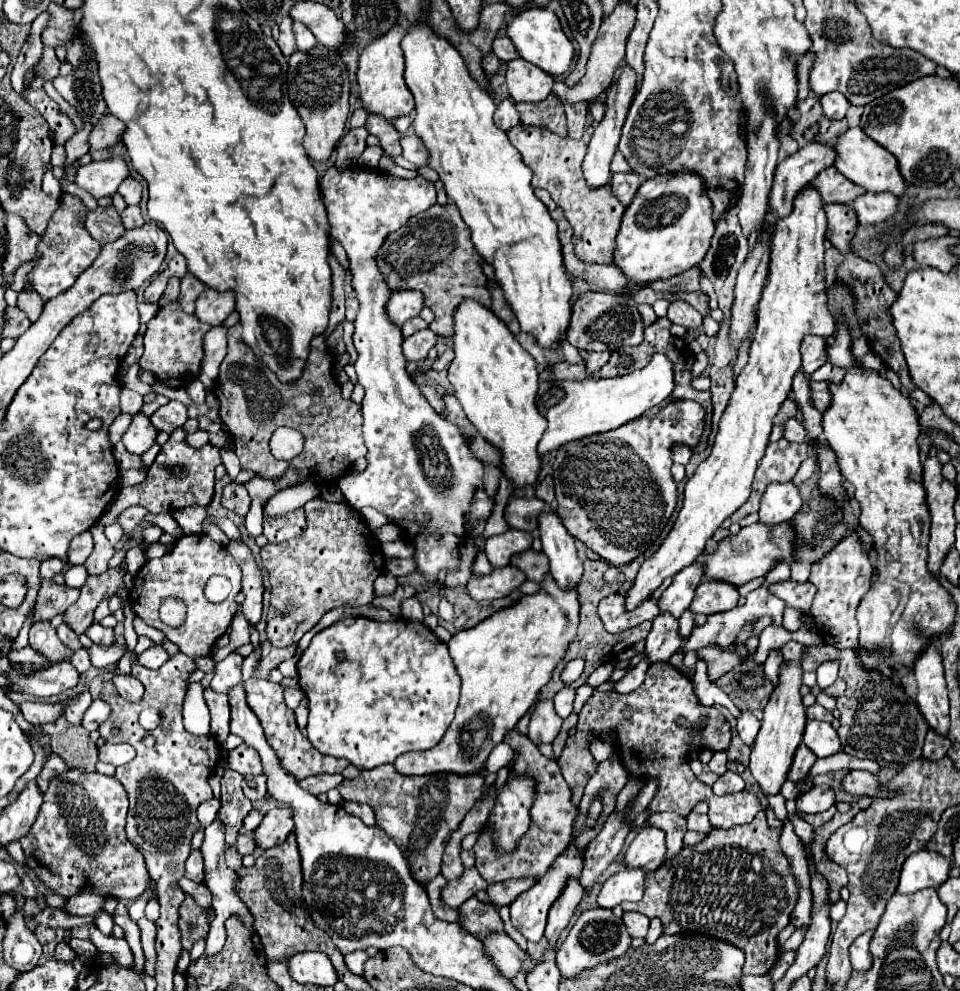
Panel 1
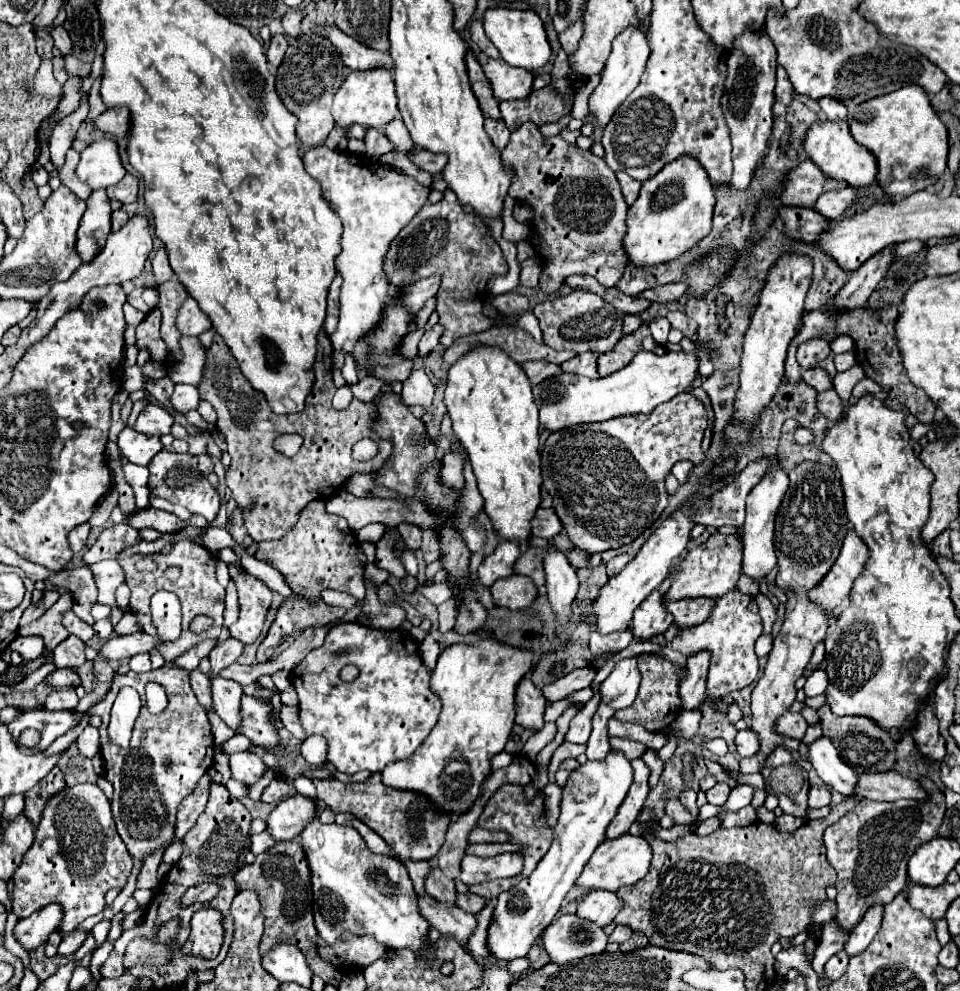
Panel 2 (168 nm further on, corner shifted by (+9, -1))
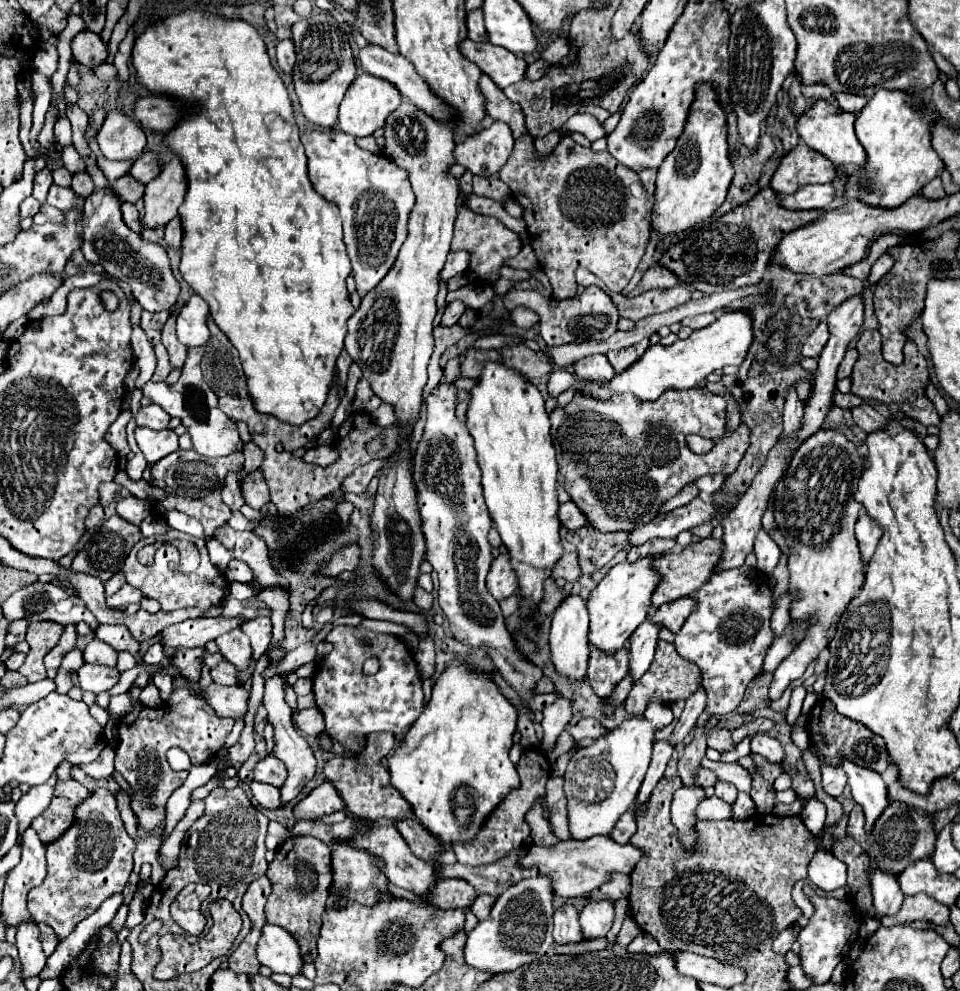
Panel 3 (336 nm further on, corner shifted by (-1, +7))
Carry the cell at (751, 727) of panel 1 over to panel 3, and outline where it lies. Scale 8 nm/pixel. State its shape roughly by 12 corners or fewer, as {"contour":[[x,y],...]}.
{"contour":[[769,734],[751,736],[751,752],[783,762],[783,746]]}

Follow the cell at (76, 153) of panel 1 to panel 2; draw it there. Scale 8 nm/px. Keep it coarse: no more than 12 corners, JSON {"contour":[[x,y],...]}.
{"contour":[[101,78],[89,91],[87,120],[98,117],[107,107],[100,95]]}

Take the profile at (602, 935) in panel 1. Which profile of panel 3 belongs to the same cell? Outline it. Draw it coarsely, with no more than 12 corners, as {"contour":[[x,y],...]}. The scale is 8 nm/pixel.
{"contour":[[565,904],[553,920],[555,944],[583,940],[579,912]]}

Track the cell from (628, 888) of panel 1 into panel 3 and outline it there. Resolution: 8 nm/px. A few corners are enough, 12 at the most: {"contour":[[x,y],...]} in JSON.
{"contour":[[611,900],[589,902],[581,910],[585,938],[601,938],[615,918]]}

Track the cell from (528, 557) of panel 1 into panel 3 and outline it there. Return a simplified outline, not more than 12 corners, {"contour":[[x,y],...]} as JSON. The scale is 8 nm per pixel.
{"contour":[[563,540],[563,556],[551,570],[551,578],[577,582],[581,568],[575,548]]}

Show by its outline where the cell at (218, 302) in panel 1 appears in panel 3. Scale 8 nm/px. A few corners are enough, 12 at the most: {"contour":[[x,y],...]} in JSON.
{"contour":[[199,294],[181,308],[177,336],[187,348],[207,344],[209,304]]}

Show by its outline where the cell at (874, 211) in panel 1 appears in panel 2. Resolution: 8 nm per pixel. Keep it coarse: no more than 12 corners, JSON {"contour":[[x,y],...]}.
{"contour":[[851,188],[823,192],[815,210],[827,220],[839,220],[855,202]]}

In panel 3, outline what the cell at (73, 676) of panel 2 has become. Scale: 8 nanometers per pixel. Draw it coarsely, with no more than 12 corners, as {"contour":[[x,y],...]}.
{"contour":[[83,664],[79,686],[95,694],[109,690],[119,678],[117,668]]}

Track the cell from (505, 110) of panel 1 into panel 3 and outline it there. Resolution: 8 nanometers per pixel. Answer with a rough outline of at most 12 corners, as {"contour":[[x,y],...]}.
{"contour":[[503,122],[455,144],[473,174],[497,176],[515,144]]}

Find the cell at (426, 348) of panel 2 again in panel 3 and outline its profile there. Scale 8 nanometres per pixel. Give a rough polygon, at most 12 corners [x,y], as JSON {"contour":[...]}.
{"contour":[[459,300],[447,304],[441,318],[441,326],[457,324],[465,312],[463,302]]}

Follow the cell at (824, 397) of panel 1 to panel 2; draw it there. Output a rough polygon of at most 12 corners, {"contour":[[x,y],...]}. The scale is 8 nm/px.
{"contour":[[835,390],[819,394],[819,410],[831,422],[843,416],[845,406]]}

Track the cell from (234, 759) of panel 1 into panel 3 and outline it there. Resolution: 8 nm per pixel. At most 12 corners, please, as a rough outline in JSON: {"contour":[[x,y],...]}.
{"contour":[[273,754],[261,758],[253,770],[257,782],[283,786],[285,764]]}

